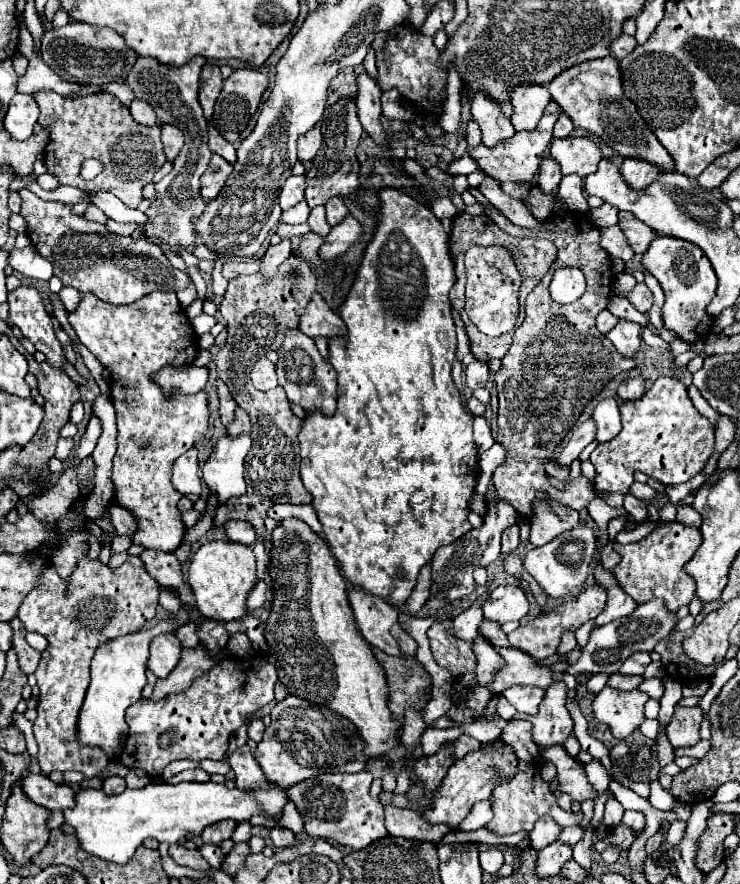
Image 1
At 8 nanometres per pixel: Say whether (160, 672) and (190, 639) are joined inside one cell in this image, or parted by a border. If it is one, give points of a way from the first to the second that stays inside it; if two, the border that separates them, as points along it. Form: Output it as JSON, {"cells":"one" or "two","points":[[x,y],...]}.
{"cells":"two","points":[[175,632],[177,638],[179,638],[184,648]]}

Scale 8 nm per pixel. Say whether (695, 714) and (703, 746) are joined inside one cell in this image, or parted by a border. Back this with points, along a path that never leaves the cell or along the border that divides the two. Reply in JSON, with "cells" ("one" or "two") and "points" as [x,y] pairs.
{"cells":"two","points":[[675,749],[696,746],[699,743],[700,739]]}

